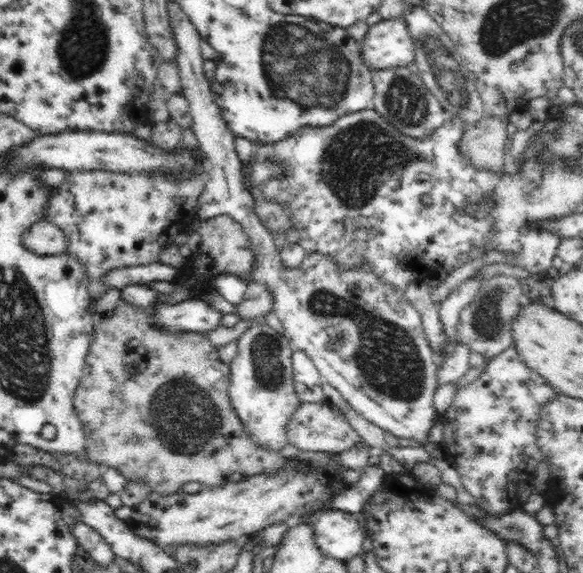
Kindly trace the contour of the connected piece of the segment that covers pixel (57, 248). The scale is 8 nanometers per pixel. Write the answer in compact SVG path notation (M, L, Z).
M43 218L29 228L21 241L25 248L37 255L65 254L69 240L57 225Z

